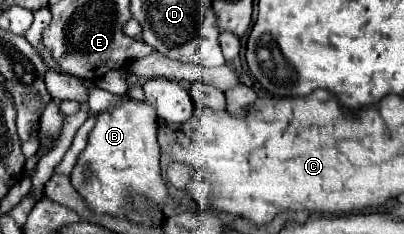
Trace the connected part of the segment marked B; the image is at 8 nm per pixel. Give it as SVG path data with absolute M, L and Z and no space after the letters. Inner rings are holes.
M127 98L113 106L113 110L103 110L95 116L95 126L89 132L87 148L81 152L77 166L71 172L71 184L73 188L85 198L87 206L95 214L109 214L109 216L125 216L125 206L129 204L129 194L143 194L147 202L153 208L161 208L163 200L167 198L167 188L161 178L159 168L159 144L157 144L157 128L159 118L157 110L147 102L137 102L133 98Z

